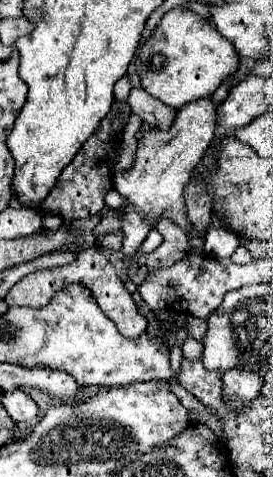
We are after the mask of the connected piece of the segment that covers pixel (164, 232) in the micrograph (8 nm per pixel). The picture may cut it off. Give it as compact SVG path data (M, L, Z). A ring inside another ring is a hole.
M162 218L156 229L163 236L163 244L151 254L137 252L135 256L123 256L125 270L131 270L131 266L139 266L139 264L147 266L149 270L165 268L165 266L171 266L185 256L189 238L183 230L179 230L179 226L171 224L167 218Z

